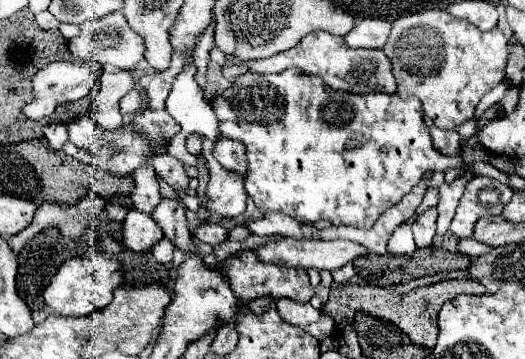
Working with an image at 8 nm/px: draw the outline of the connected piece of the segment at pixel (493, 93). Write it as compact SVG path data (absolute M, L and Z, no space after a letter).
M503 81L481 99L475 110L475 116L477 118L481 118L484 112L492 105L500 103L505 96L507 85L507 82Z

